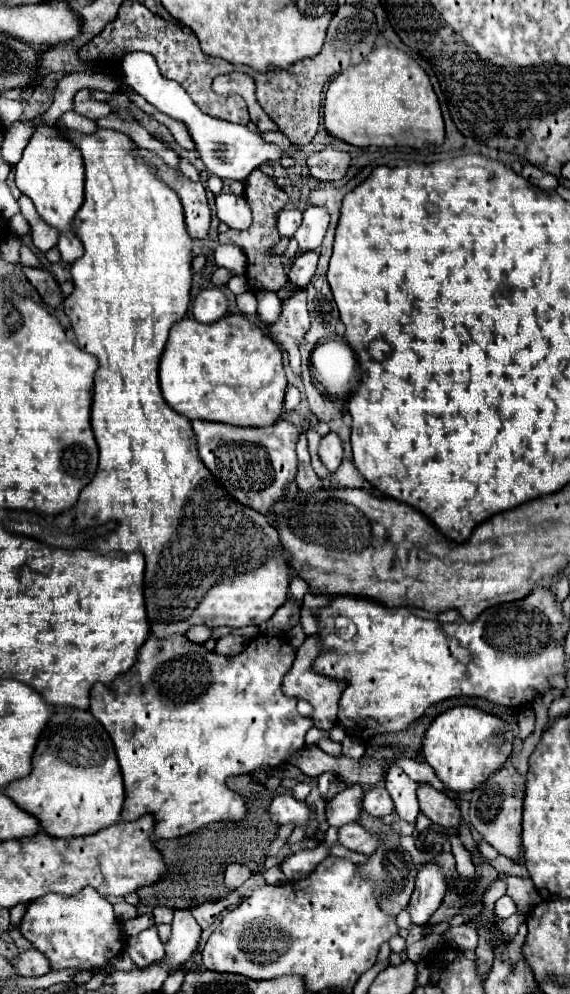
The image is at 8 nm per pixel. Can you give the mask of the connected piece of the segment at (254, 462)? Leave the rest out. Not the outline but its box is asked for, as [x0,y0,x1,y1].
[191,420,299,514]

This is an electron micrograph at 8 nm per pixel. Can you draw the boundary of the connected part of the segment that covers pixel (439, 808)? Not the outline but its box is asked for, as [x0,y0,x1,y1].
[417,784,461,830]

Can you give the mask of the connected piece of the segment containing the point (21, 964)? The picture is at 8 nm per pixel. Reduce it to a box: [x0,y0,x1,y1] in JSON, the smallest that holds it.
[13,950,51,978]

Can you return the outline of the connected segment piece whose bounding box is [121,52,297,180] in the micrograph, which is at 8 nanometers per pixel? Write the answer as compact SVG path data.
M131 52L131 54L125 54L123 58L123 76L125 76L125 82L137 92L141 94L151 106L155 106L159 112L171 116L171 118L177 118L181 120L195 146L197 146L197 152L201 154L201 160L205 162L207 170L219 178L233 178L233 180L245 180L255 168L267 164L267 162L279 162L281 156L293 156L297 152L295 146L289 146L285 150L281 150L277 144L269 144L261 138L259 132L251 132L247 126L241 126L241 124L231 124L231 122L225 122L225 120L219 120L219 118L213 118L213 116L207 116L203 114L189 98L189 94L173 80L167 80L159 74L159 68L157 68L157 62L155 58L151 58L151 54L145 54L145 52Z

